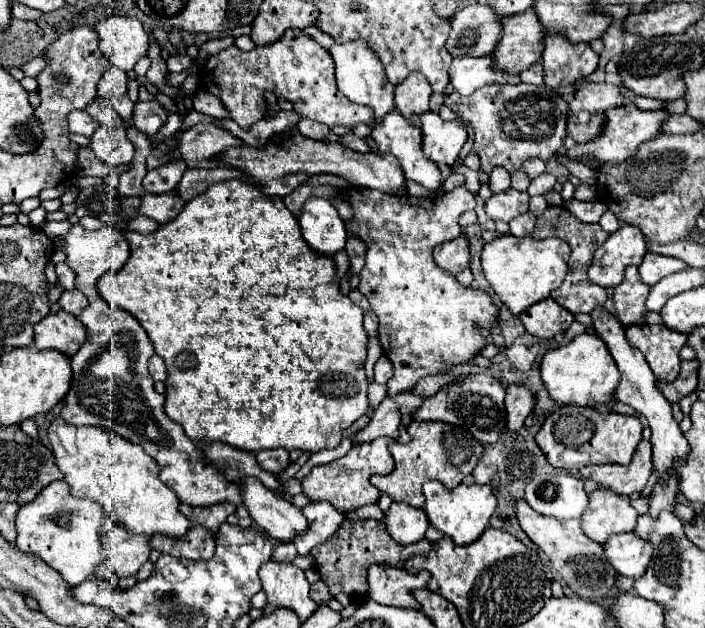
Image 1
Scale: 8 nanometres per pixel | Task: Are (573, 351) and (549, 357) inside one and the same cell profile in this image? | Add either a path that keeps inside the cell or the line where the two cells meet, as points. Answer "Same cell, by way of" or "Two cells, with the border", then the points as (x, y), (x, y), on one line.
Same cell, by way of (564, 362)

